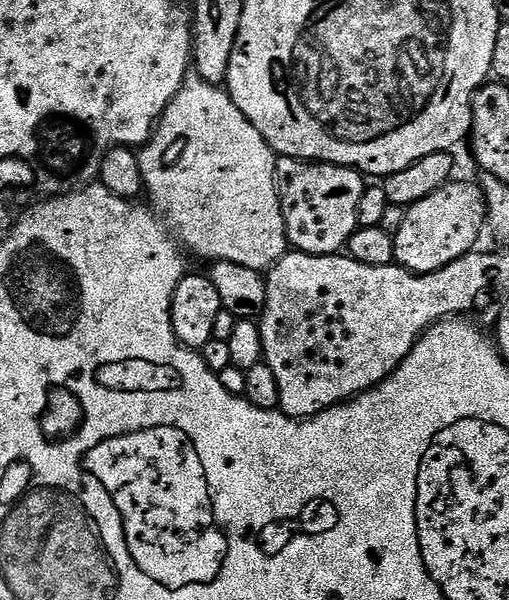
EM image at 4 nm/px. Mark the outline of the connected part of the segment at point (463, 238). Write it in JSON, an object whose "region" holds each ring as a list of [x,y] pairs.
{"region":[[[450,182],[423,202],[410,204],[405,210],[403,226],[399,226],[395,242],[395,261],[408,272],[434,272],[478,247],[477,239],[487,225],[485,193],[476,183]]]}

